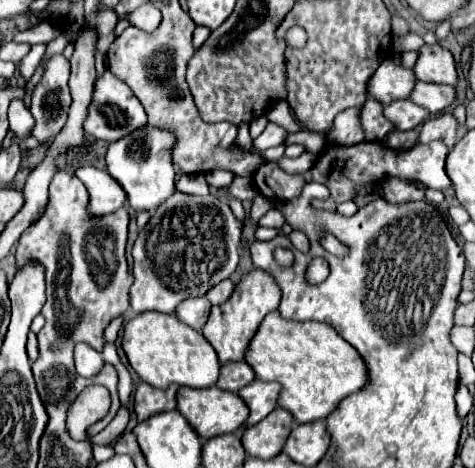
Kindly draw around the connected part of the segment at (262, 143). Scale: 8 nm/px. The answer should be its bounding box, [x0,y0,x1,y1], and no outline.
[254,122,288,150]

